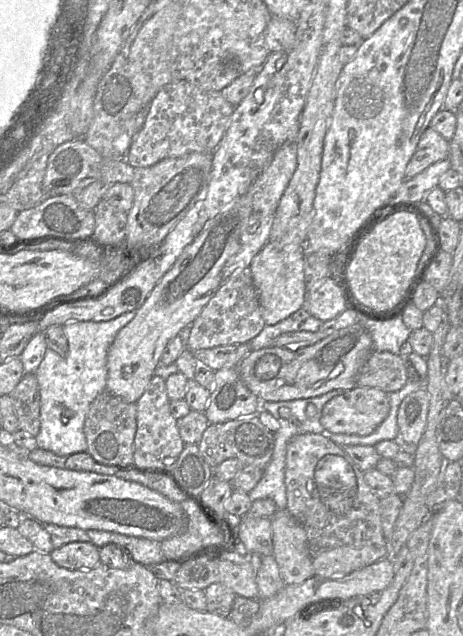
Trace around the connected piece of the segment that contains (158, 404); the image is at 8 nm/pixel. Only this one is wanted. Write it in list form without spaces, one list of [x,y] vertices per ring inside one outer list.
[[[154,375],[143,395],[136,402],[137,430],[134,438],[133,458],[136,465],[174,470],[185,444],[180,436],[176,419],[170,413],[169,404],[165,380]]]

